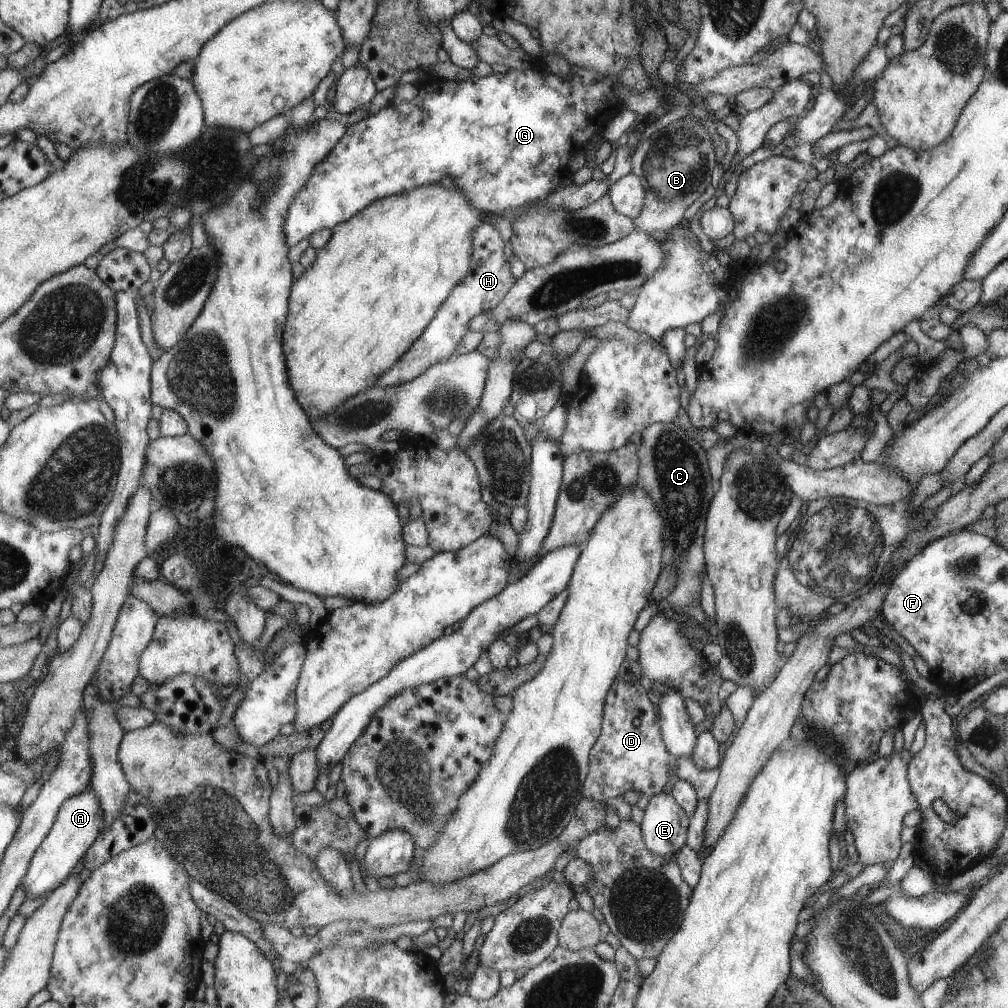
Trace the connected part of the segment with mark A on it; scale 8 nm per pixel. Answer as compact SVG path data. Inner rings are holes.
M92 788L67 799L62 804L50 833L33 855L29 870L23 877L21 885L25 885L28 899L57 890L63 881L75 873L78 864L83 860L89 848L93 846L104 827L101 803Z

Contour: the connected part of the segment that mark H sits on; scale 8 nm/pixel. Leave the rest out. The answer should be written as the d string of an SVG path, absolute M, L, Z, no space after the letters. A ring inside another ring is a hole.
M479 223L471 237L473 252L470 254L470 270L450 290L450 294L435 311L434 318L425 330L399 360L395 362L372 386L386 387L403 384L421 375L435 363L445 361L459 344L461 337L468 331L469 320L484 310L491 309L502 302L516 281L503 258L503 238L490 223Z

